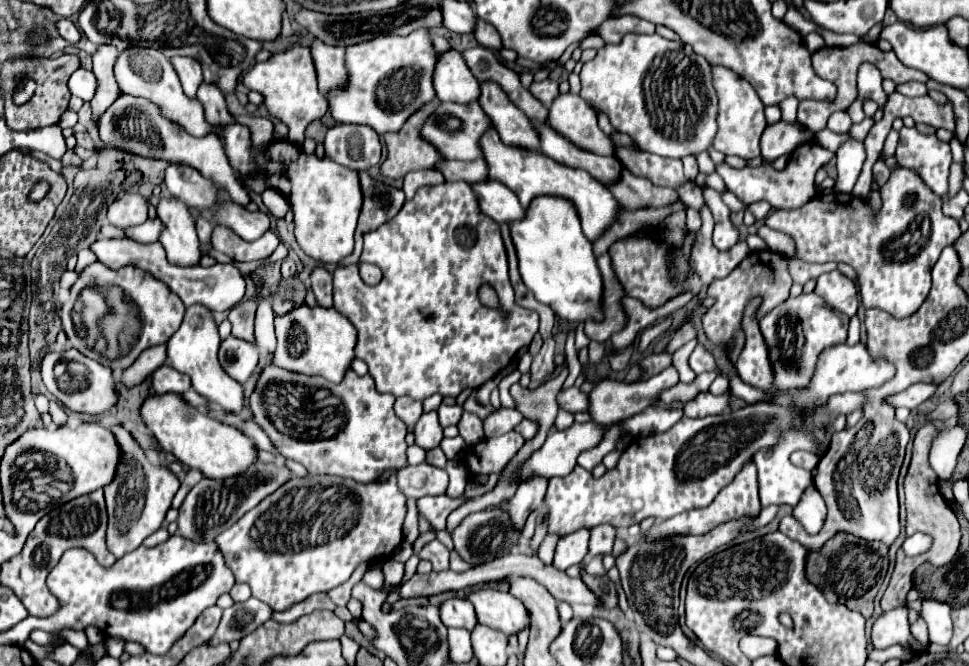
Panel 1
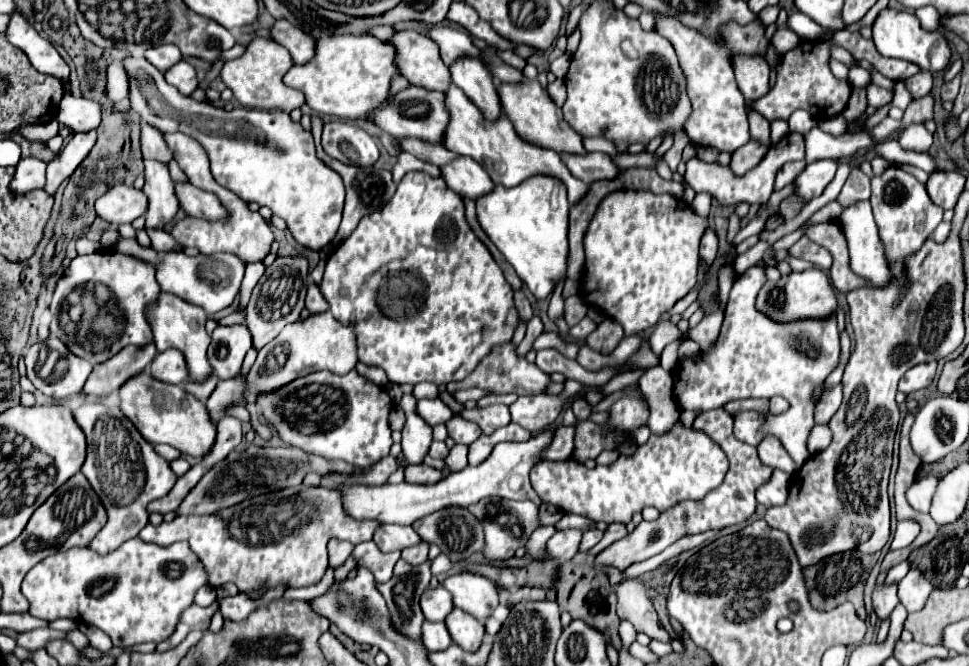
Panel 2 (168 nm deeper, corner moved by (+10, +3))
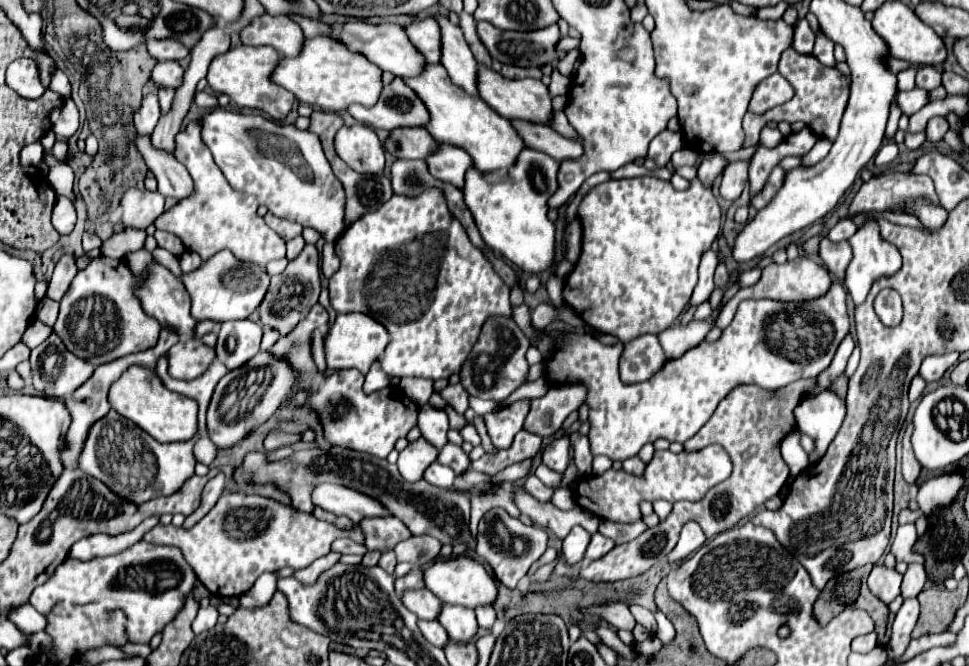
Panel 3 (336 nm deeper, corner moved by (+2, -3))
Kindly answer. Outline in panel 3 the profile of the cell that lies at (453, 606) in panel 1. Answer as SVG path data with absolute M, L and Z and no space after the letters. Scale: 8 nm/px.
M429 589L407 591L403 595L403 603L409 611L413 611L419 619L425 619L425 621L435 621L443 607L441 599L437 599Z

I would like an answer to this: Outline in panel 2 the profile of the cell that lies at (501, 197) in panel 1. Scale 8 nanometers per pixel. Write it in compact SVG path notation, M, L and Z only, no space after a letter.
M457 155L457 161L451 161L445 165L445 169L441 169L441 177L455 193L471 199L477 199L479 195L485 195L489 189L493 189L489 175L471 157Z

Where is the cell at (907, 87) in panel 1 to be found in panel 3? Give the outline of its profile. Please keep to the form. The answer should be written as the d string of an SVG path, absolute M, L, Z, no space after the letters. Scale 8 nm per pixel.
M919 67L917 69L917 87L925 91L933 91L935 87L941 85L941 71L937 67Z

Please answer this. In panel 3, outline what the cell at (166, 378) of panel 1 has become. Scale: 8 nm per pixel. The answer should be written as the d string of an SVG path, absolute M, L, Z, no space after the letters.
M181 339L169 349L169 375L173 379L195 379L215 359L215 351L205 347L201 339Z

